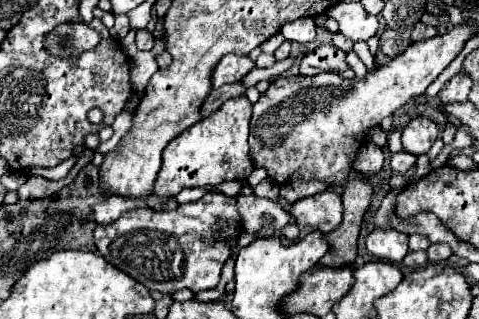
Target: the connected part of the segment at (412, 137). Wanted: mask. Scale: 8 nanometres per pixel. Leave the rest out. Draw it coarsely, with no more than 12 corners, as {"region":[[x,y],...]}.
{"region":[[425,116],[401,130],[403,150],[425,154],[437,140],[437,126]]}

